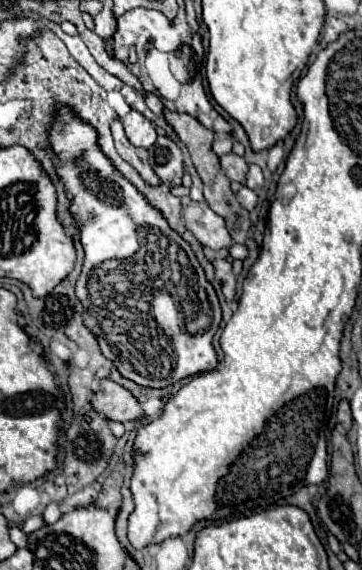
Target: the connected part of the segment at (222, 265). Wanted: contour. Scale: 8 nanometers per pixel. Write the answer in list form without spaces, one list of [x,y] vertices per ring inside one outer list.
[[[215,259],[213,267],[215,267],[215,277],[223,285],[223,295],[231,303],[235,299],[235,275],[233,275],[233,267],[231,267],[231,263],[227,259]]]

